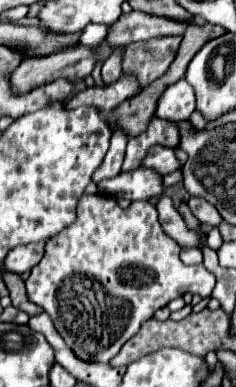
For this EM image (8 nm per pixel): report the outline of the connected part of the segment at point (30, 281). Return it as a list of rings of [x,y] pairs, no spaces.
[[[96,193],[84,195],[78,203],[78,219],[60,235],[46,243],[42,261],[26,279],[28,299],[38,303],[56,323],[64,341],[84,361],[108,363],[118,355],[120,347],[138,333],[142,321],[154,317],[160,307],[190,291],[192,295],[208,297],[214,289],[214,275],[203,264],[184,265],[180,261],[180,245],[168,237],[158,221],[156,205],[150,201],[134,201],[122,209],[112,197]]]

